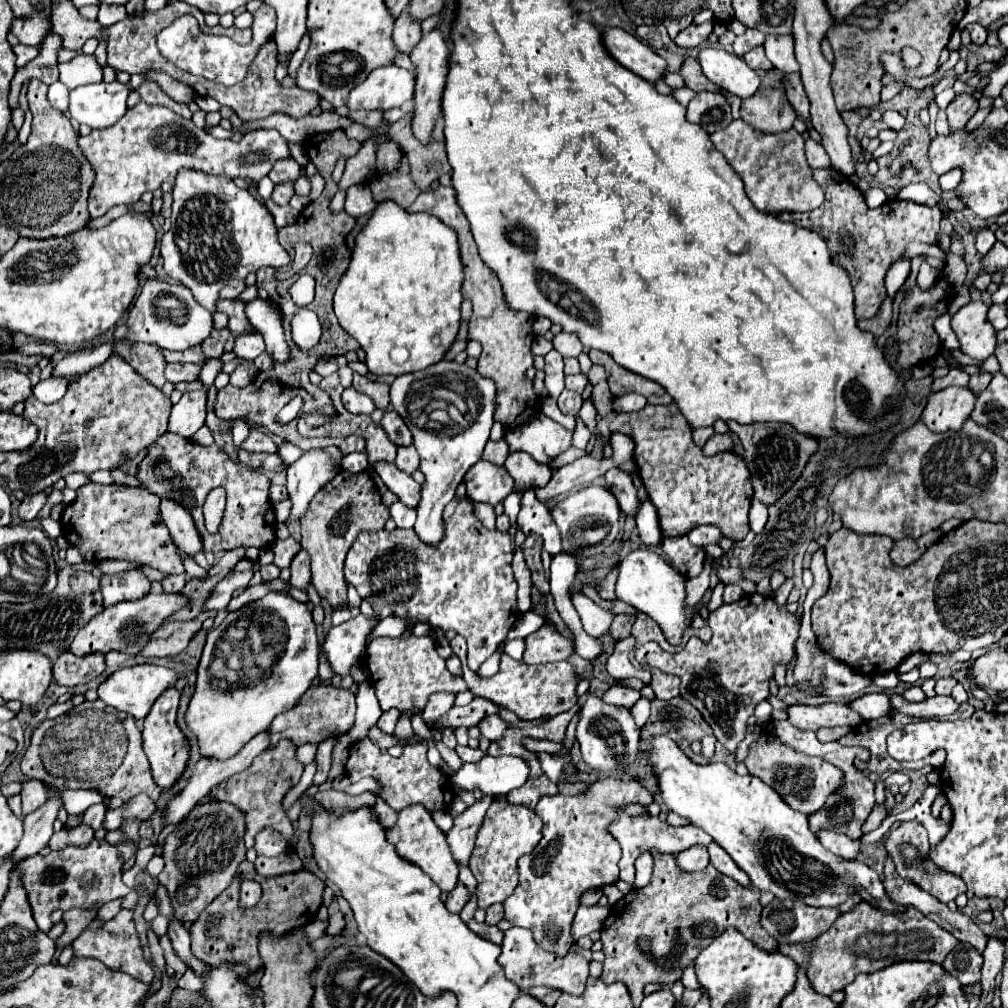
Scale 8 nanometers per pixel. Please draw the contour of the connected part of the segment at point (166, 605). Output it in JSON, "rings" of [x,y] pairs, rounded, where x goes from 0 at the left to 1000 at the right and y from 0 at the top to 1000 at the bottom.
{"rings":[[[146,588],[142,594],[134,594],[130,598],[114,598],[104,600],[94,614],[84,618],[78,624],[78,630],[74,630],[70,638],[70,646],[74,650],[86,650],[86,648],[106,648],[106,646],[120,646],[124,650],[138,650],[142,642],[148,638],[150,630],[166,616],[174,606],[186,602],[186,592],[182,588],[160,588],[152,590]]]}

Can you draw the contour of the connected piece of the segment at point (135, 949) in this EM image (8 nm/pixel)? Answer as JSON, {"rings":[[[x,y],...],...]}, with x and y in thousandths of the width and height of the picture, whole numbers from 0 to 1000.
{"rings":[[[120,902],[110,914],[98,914],[98,912],[92,912],[84,922],[82,926],[72,934],[72,945],[74,949],[90,949],[90,951],[98,951],[100,955],[104,955],[108,961],[112,963],[120,963],[122,965],[128,965],[130,969],[142,973],[142,975],[150,975],[152,971],[152,959],[150,955],[142,949],[142,943],[140,943],[140,936],[138,936],[138,930],[136,930],[136,924],[134,924],[134,918],[132,918],[132,904],[128,902]]]}

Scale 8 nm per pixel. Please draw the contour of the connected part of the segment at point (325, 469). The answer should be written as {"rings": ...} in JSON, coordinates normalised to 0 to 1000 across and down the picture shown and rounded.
{"rings":[[[316,445],[305,447],[295,459],[287,461],[287,465],[285,465],[285,487],[287,487],[287,495],[291,499],[291,505],[283,517],[285,521],[291,517],[297,517],[303,511],[311,491],[322,479],[326,479],[330,475],[334,463],[336,461],[332,457],[328,457],[326,451],[322,451]]]}

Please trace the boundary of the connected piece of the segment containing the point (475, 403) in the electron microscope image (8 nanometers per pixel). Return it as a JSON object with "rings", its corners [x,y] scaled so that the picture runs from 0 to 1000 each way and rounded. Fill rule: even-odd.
{"rings":[[[436,358],[420,368],[396,372],[388,380],[388,402],[404,420],[410,432],[410,441],[418,453],[418,467],[422,471],[412,519],[414,531],[422,539],[434,541],[438,537],[438,509],[449,495],[451,485],[459,477],[463,465],[471,461],[479,451],[479,443],[489,422],[489,396],[491,380],[477,374],[471,366],[465,366],[461,360],[455,362],[451,358]],[[443,382],[455,382],[455,394],[459,396],[459,402],[453,404],[447,398],[439,398],[441,392],[449,392]],[[434,392],[438,392],[438,396],[434,396]]]}

